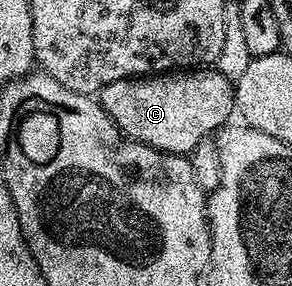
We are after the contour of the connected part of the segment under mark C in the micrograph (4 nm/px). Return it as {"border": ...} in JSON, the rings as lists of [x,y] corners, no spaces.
{"border":[[[187,69],[182,73],[156,73],[150,77],[113,81],[99,90],[97,101],[128,139],[159,151],[186,156],[197,144],[214,136],[230,120],[227,118],[235,111],[235,89],[232,80],[226,79],[218,69]]]}

